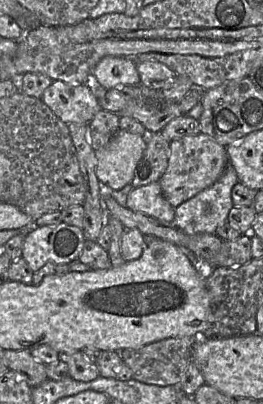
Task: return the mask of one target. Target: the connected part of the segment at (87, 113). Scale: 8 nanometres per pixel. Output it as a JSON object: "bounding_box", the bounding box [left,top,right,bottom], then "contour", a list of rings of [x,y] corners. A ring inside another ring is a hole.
{"bounding_box":[41,80,101,124],"contour":[[[53,80],[41,99],[66,124],[88,124],[101,109],[99,100],[86,84]]]}

